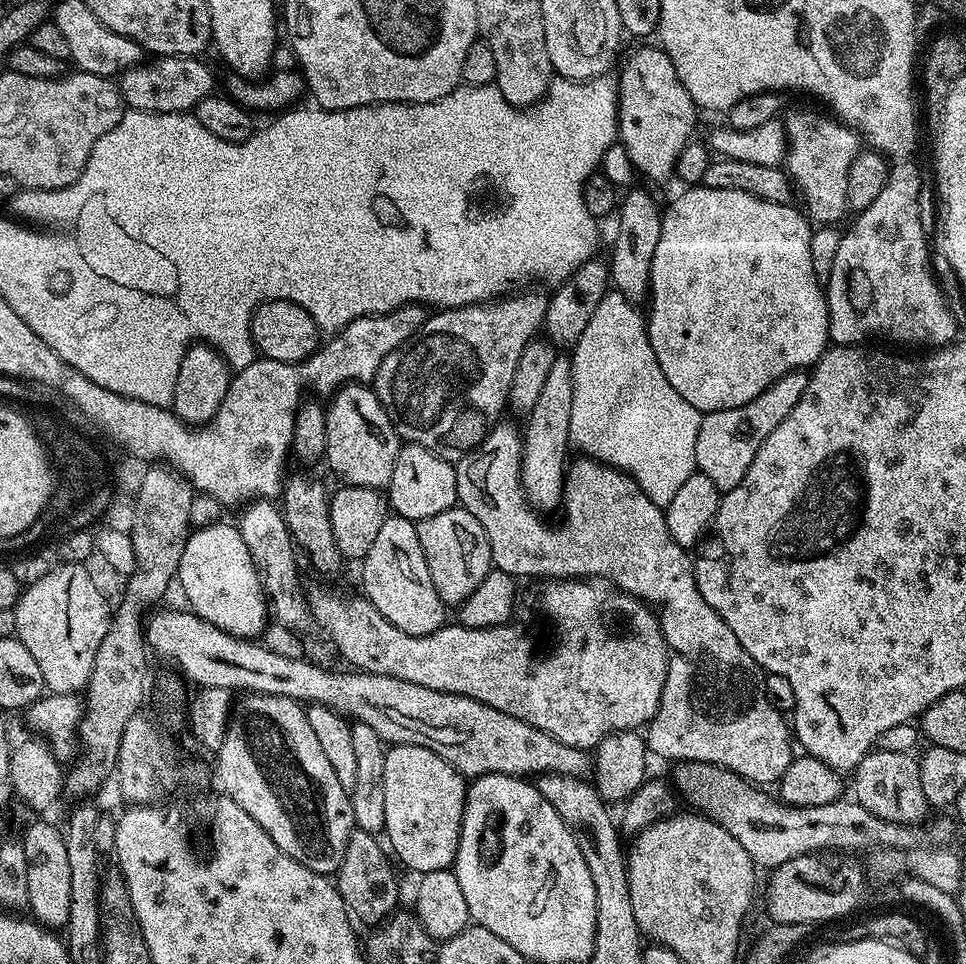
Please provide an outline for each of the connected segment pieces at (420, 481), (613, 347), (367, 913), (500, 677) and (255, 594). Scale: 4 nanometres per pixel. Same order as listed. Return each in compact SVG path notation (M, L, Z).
M405 443L394 462L394 474L390 474L386 495L391 511L413 522L434 518L434 514L442 514L442 510L457 507L456 469L453 461L448 461L441 453L433 452L421 444Z
M610 290L598 302L594 315L582 330L582 338L571 349L570 359L574 370L574 410L570 410L571 443L581 448L585 457L608 464L627 476L647 481L648 472L664 472L668 480L679 482L689 470L696 468L694 446L698 442L698 426L701 412L666 379L658 358L654 358L654 346L650 346L648 325L643 311L621 292Z
M353 831L351 838L348 839L346 854L334 873L334 883L345 908L357 921L360 919L362 923L368 924L367 926L383 924L393 912L397 911L396 899L400 896L400 884L396 881L395 870L392 869L393 861L385 845L383 843L380 845L376 840L379 839L373 833Z
M324 584L318 585L317 588L311 589L309 587L306 595L308 597L308 609L312 611L312 619L315 625L319 625L321 630L332 639L337 650L352 663L349 665L353 669L369 672L370 674L378 674L379 676L402 678L402 682L414 682L414 686L426 686L430 690L474 698L486 706L494 706L494 710L502 710L502 714L510 714L514 718L518 718L522 722L526 722L530 726L534 726L538 730L558 738L558 742L566 742L566 746L592 750L611 732L643 729L645 725L656 717L656 711L660 705L662 686L666 682L666 670L668 669L668 643L664 640L664 635L660 629L659 615L644 601L637 600L635 596L631 596L628 592L621 592L615 586L605 586L602 590L590 594L590 606L586 606L584 614L578 614L578 618L582 618L580 638L574 644L564 646L554 658L548 658L544 662L540 662L540 660L536 662L536 656L534 656L534 650L532 650L534 646L528 640L522 640L522 634L520 634L520 630L526 630L526 634L532 630L531 622L509 622L507 624L499 624L493 628L464 628L459 622L448 622L445 623L443 628L434 630L425 636L411 636L402 630L398 630L398 626L394 626L386 618L382 618L382 614L363 595L351 596L348 592L339 592L336 588L327 588Z
M221 522L214 526L197 528L189 535L180 559L178 588L179 584L188 599L187 607L206 622L210 622L210 626L218 626L218 630L226 634L243 640L256 640L270 623L270 605L268 597L264 595L260 571L252 561L250 550L246 550L246 542L242 542L242 534L235 523Z

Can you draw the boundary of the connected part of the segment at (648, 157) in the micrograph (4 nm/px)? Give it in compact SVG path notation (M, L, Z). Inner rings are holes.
M659 46L636 48L628 56L624 65L621 63L618 75L618 140L626 146L630 162L641 177L649 176L652 180L672 180L678 154L694 138L696 128L696 104L686 94L686 86L674 70L674 62Z

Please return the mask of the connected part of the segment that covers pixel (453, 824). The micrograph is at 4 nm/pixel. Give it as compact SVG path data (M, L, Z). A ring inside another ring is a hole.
M394 744L386 751L386 771L382 777L386 789L386 822L384 832L395 859L415 874L451 869L464 821L464 804L468 784L446 758L426 750L426 746Z

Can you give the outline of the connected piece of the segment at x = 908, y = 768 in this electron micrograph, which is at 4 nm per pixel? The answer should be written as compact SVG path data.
M873 750L862 758L854 773L857 804L866 806L870 814L878 814L886 822L899 824L924 824L929 819L930 805L922 791L920 762L915 755L907 752L885 752Z

